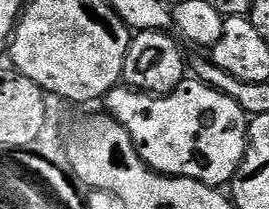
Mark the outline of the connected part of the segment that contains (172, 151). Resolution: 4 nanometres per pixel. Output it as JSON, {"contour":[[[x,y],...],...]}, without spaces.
{"contour":[[[186,78],[173,92],[150,94],[134,90],[128,86],[118,86],[105,97],[104,111],[114,116],[131,134],[137,152],[149,168],[162,172],[165,176],[182,176],[188,180],[197,180],[200,184],[210,186],[228,185],[245,157],[245,148],[249,145],[249,122],[239,102],[231,102],[227,94],[219,94],[202,80]]]}

